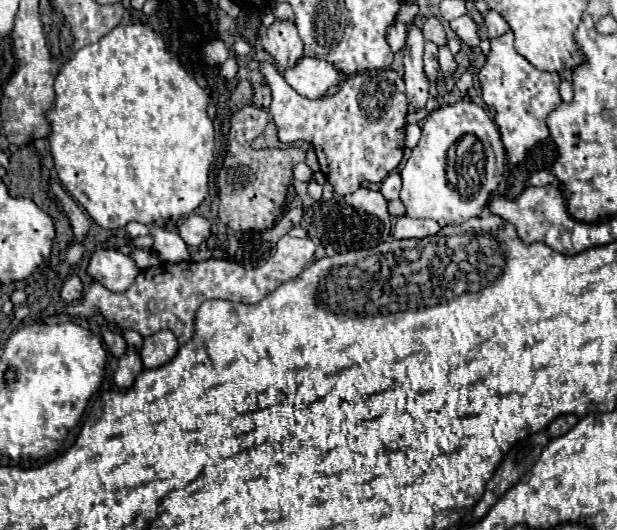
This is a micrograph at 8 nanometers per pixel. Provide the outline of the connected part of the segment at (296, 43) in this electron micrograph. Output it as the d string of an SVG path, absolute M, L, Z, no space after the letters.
M276 21L262 35L262 47L272 57L274 67L282 73L296 65L304 57L304 43L298 37L296 25L288 21Z

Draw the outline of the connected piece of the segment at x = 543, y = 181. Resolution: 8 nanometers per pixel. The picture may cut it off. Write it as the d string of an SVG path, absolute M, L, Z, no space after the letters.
M546 169L536 171L536 173L530 177L530 183L532 183L532 185L536 185L536 187L550 185L550 183L554 183L554 181L556 181L556 177L554 177L550 171L546 171Z

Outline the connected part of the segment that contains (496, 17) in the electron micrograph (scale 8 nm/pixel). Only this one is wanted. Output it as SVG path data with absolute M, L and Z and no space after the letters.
M488 11L488 15L484 17L484 21L486 21L486 29L488 29L488 37L490 39L500 37L500 35L504 35L504 33L510 31L510 25L496 11Z

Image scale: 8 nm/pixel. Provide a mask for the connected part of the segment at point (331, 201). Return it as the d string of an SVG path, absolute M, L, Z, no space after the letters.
M324 183L324 195L312 207L304 211L304 229L310 237L320 239L322 245L332 245L338 253L342 251L358 251L376 247L390 237L390 213L386 209L386 199L380 191L374 189L358 189L350 195L338 197L330 183Z

